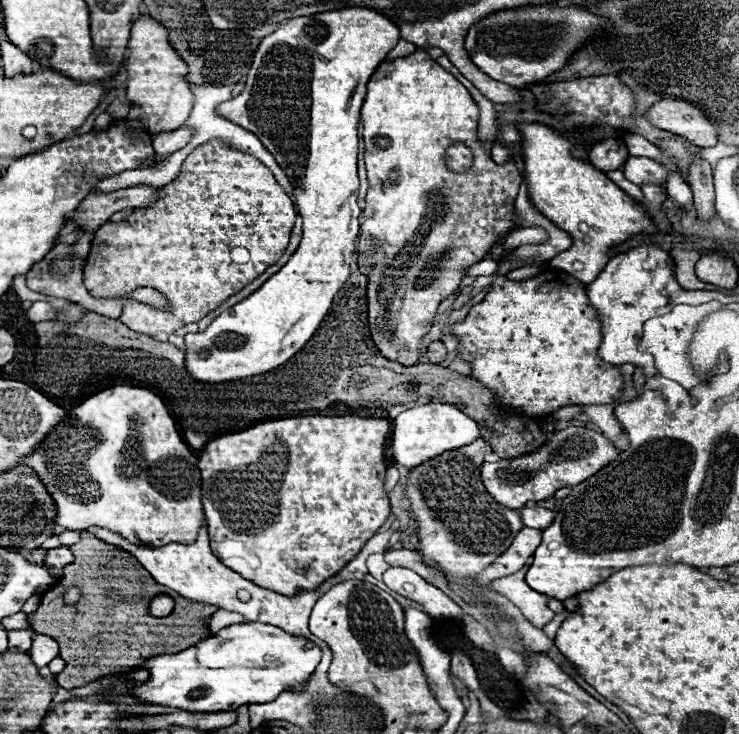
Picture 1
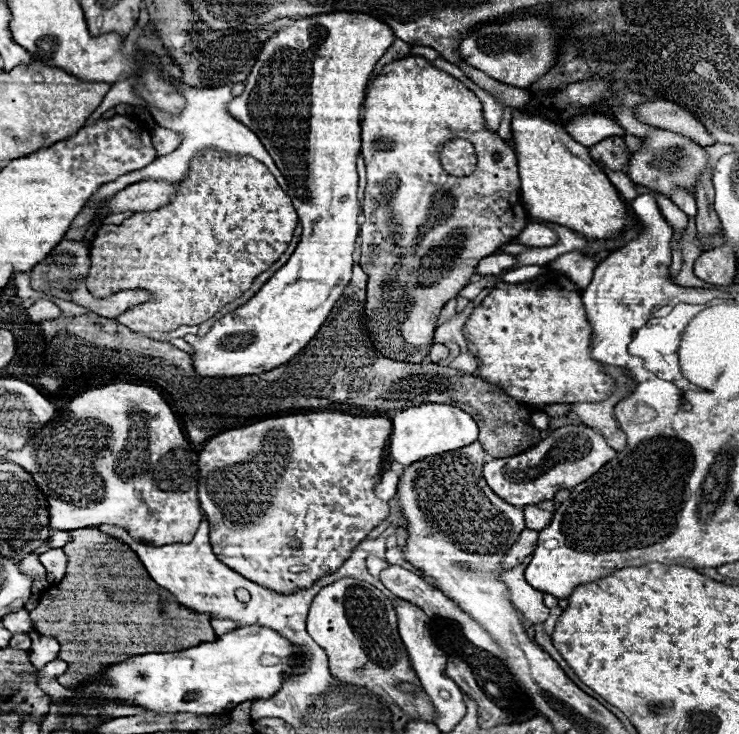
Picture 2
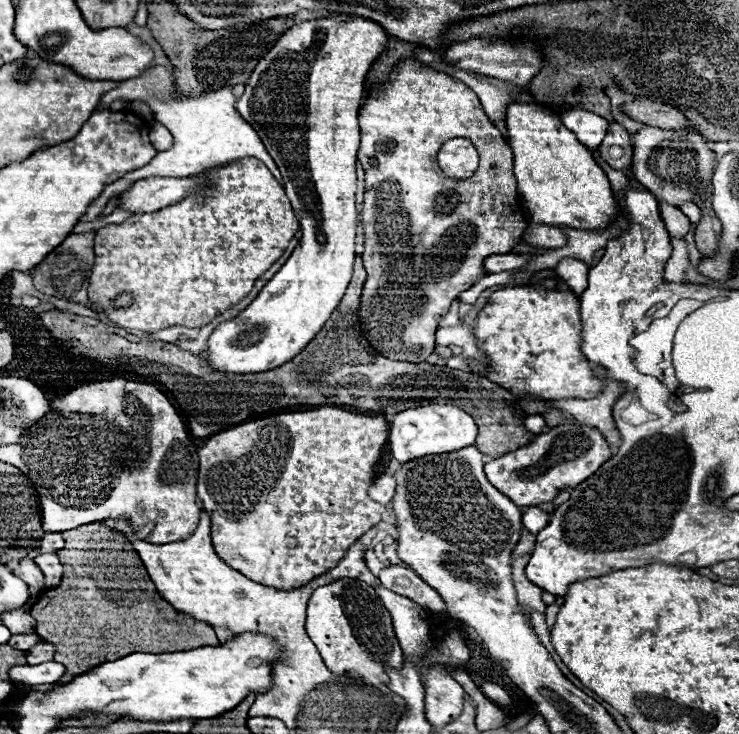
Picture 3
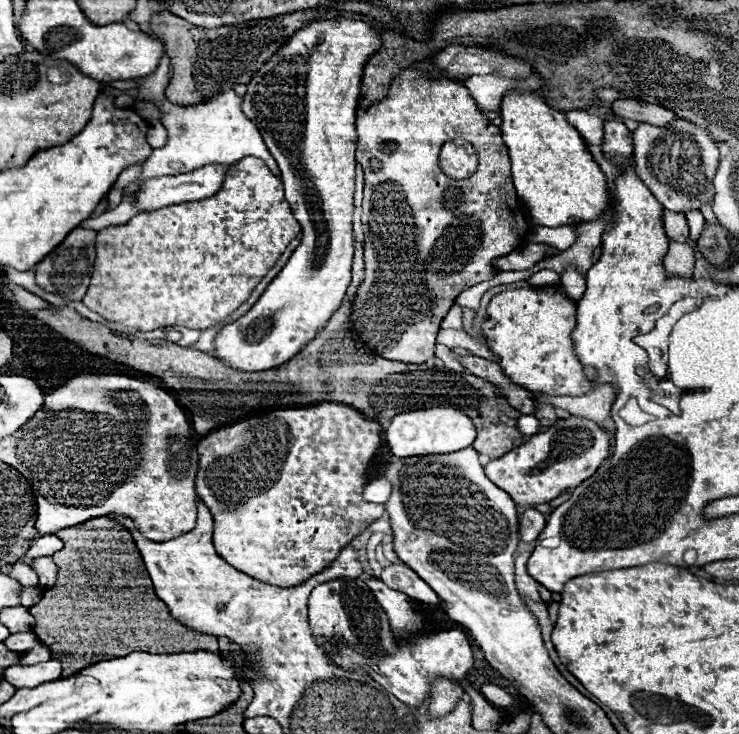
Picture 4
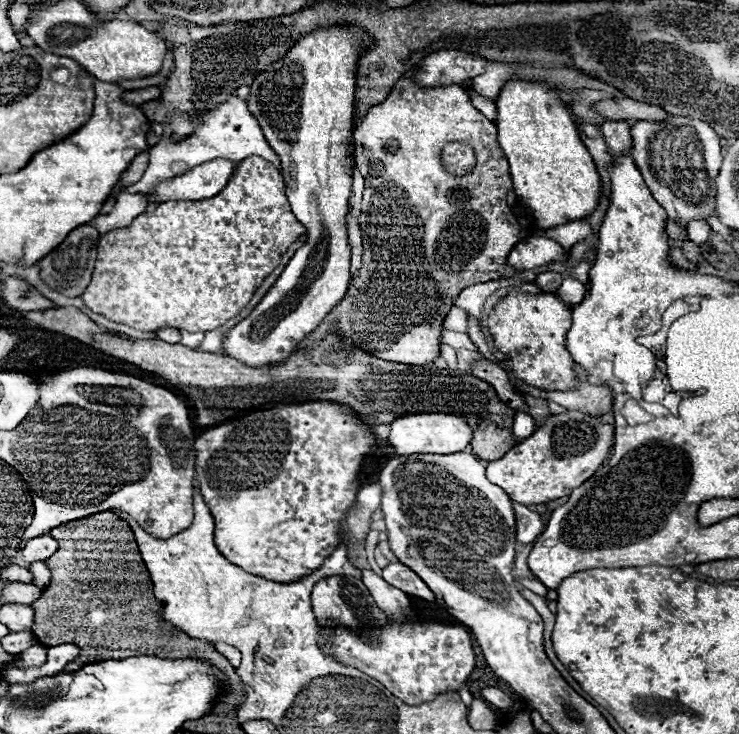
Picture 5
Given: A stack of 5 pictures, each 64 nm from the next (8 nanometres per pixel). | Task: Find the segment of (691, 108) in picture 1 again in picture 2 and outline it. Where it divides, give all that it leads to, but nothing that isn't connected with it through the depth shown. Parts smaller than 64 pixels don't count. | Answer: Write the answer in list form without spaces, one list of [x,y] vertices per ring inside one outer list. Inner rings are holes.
[[[666,100],[644,102],[644,104],[638,104],[636,106],[634,114],[636,114],[636,118],[640,122],[650,124],[654,128],[672,130],[676,134],[690,136],[700,146],[712,146],[714,144],[714,140],[708,134],[708,130],[688,110],[682,110],[674,102],[666,102]]]

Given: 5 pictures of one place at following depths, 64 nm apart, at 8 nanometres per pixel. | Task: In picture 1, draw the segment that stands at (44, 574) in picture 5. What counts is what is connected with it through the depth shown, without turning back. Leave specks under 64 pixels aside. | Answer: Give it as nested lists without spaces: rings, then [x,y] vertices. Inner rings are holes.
[[[60,546],[60,548],[52,548],[52,550],[46,552],[44,564],[46,564],[48,568],[52,568],[54,572],[62,574],[62,572],[64,572],[64,566],[70,564],[72,558],[74,558],[74,556],[72,556],[72,552],[68,550],[68,546]]]

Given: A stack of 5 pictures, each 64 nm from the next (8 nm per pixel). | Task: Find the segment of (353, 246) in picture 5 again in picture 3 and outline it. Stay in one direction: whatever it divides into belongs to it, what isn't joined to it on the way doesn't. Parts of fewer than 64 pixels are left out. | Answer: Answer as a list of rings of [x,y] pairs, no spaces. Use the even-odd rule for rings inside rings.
[[[356,256],[356,262],[354,262],[354,276],[352,276],[352,282],[350,282],[350,286],[348,286],[348,290],[346,290],[346,294],[344,294],[344,298],[342,298],[342,302],[340,302],[340,306],[334,310],[334,314],[332,314],[332,318],[326,322],[326,326],[316,334],[316,338],[298,354],[298,356],[294,356],[290,362],[286,362],[286,364],[282,364],[280,368],[274,368],[274,370],[268,370],[268,372],[256,372],[256,374],[232,374],[232,372],[218,372],[218,370],[214,370],[208,362],[206,362],[206,358],[204,356],[200,356],[200,354],[192,354],[192,352],[188,352],[188,350],[182,350],[182,348],[178,348],[176,344],[168,344],[168,342],[160,342],[160,340],[148,340],[148,338],[136,338],[136,342],[130,342],[130,340],[126,340],[122,334],[114,334],[114,328],[112,326],[106,326],[102,320],[94,320],[94,318],[84,318],[84,316],[76,316],[76,314],[72,314],[72,312],[62,312],[62,310],[50,310],[50,312],[46,312],[39,315],[40,320],[44,322],[44,326],[46,326],[46,322],[48,322],[48,326],[50,326],[50,332],[56,336],[56,338],[60,338],[60,342],[62,342],[62,346],[66,346],[66,350],[72,350],[72,352],[76,352],[76,354],[80,354],[80,356],[86,356],[86,358],[98,358],[100,362],[104,362],[104,364],[132,364],[132,366],[136,366],[136,374],[144,374],[144,376],[152,376],[152,378],[156,378],[156,380],[160,380],[164,386],[166,386],[166,392],[168,394],[172,394],[172,400],[174,400],[174,404],[176,404],[176,408],[178,408],[178,412],[186,418],[186,424],[188,424],[188,428],[190,428],[190,432],[196,436],[196,438],[206,438],[206,436],[212,436],[212,434],[216,434],[216,432],[222,432],[222,430],[226,430],[226,428],[232,428],[232,426],[238,426],[238,424],[242,424],[242,422],[246,422],[248,418],[264,418],[264,416],[270,416],[270,412],[280,412],[280,410],[284,410],[286,406],[302,406],[302,404],[310,404],[310,406],[324,406],[324,404],[348,404],[348,406],[354,406],[354,408],[360,408],[360,410],[364,410],[364,412],[372,412],[372,414],[376,414],[376,416],[392,416],[392,414],[398,414],[398,412],[402,412],[402,410],[408,410],[408,408],[420,408],[420,406],[428,406],[428,404],[454,404],[454,406],[458,406],[458,408],[462,408],[466,414],[470,414],[474,420],[476,420],[476,424],[478,424],[478,438],[476,438],[476,442],[474,442],[474,446],[482,452],[482,454],[488,454],[488,456],[492,456],[492,458],[498,458],[498,456],[504,456],[504,454],[508,454],[508,452],[512,452],[512,450],[516,450],[516,448],[522,448],[522,446],[526,446],[532,438],[534,438],[534,434],[530,434],[526,428],[524,428],[524,418],[526,418],[526,412],[522,412],[512,400],[496,400],[492,394],[494,394],[494,388],[502,388],[502,386],[498,386],[498,384],[494,384],[494,382],[490,382],[488,378],[484,378],[484,376],[478,376],[478,374],[474,374],[474,372],[460,372],[460,370],[452,370],[452,368],[448,368],[448,366],[436,366],[436,364],[426,364],[426,362],[422,362],[422,364],[410,364],[410,362],[398,362],[398,360],[388,360],[388,358],[384,358],[384,356],[372,356],[372,358],[368,358],[368,364],[364,364],[364,352],[366,352],[366,338],[362,336],[362,332],[360,332],[360,326],[358,326],[358,304],[360,304],[360,296],[362,296],[362,286],[364,286],[364,282],[366,282],[366,272],[364,272],[364,266],[362,266],[362,258],[360,256]]]

